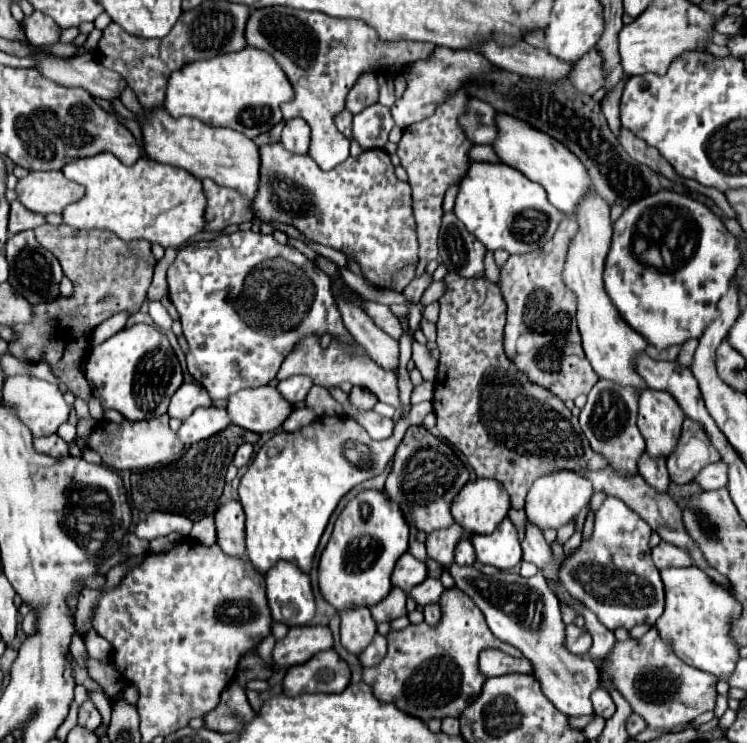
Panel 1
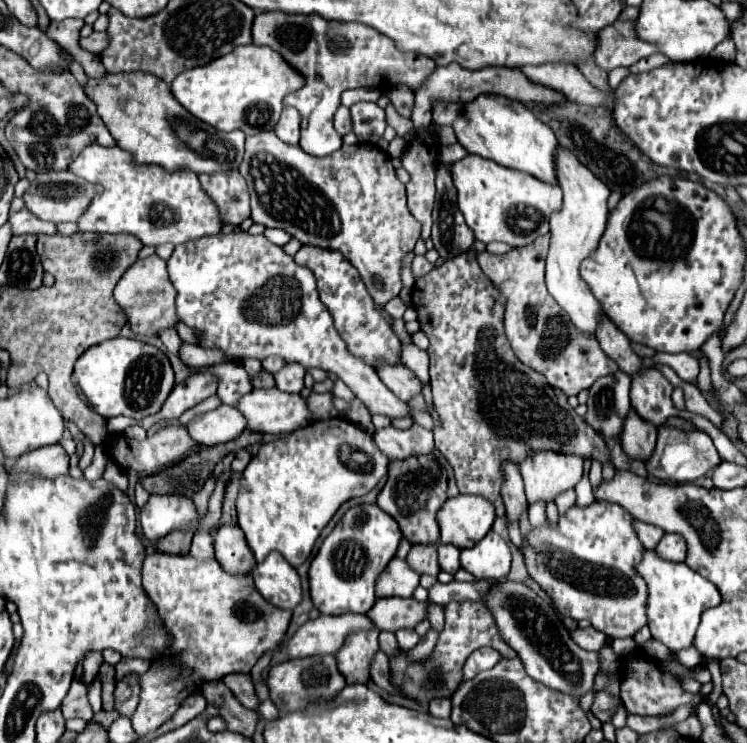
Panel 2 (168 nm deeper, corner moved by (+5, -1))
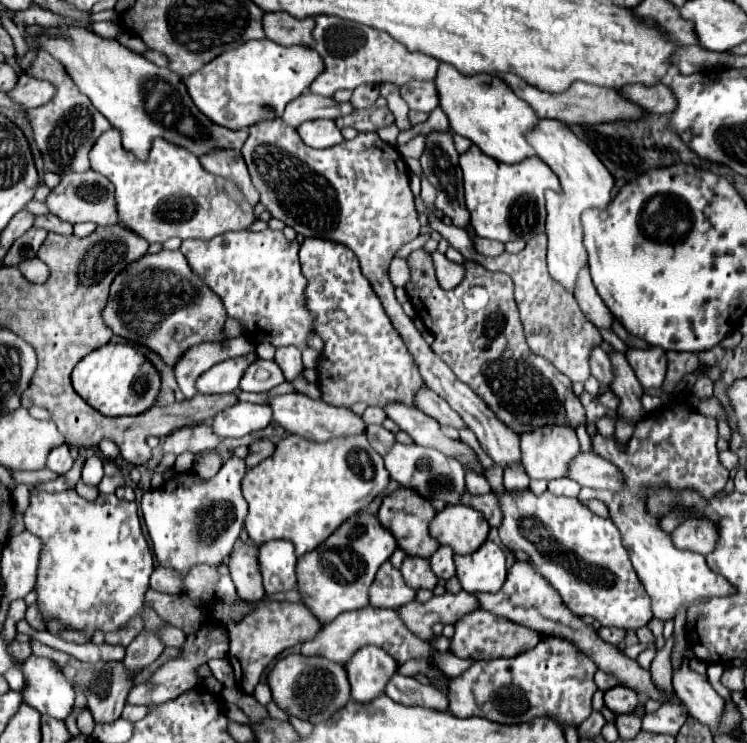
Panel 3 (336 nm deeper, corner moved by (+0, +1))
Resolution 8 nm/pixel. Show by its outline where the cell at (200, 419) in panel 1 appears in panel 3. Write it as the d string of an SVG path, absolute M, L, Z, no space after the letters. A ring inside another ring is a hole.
M238 402L214 416L212 430L222 438L242 438L250 432L266 428L268 424L270 424L270 408L266 408L266 404Z

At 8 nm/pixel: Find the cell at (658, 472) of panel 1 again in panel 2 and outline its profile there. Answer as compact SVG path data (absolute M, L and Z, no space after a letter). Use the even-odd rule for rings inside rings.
M631 408L625 422L623 422L623 430L621 430L623 450L631 458L639 458L645 462L655 450L655 440L657 440L657 428L653 428L651 422L645 422Z

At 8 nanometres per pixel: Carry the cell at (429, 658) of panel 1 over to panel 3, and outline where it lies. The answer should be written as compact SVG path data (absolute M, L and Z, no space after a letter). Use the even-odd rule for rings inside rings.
M484 608L464 614L460 620L456 620L454 628L456 628L456 634L450 640L450 652L458 658L472 658L472 660L512 658L512 656L518 656L518 654L534 648L542 638L536 630L530 630L522 624L506 620L504 616L496 616Z

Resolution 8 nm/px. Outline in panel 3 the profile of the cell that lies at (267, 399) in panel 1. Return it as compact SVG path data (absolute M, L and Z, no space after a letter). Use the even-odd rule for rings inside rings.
M298 392L282 394L282 396L270 396L266 400L266 404L272 408L272 422L282 426L286 432L298 434L306 440L326 442L334 436L350 436L350 434L358 434L358 432L366 430L366 424L362 422L362 418L358 414L354 414L352 410L330 406L324 400L312 400L312 398L298 394Z

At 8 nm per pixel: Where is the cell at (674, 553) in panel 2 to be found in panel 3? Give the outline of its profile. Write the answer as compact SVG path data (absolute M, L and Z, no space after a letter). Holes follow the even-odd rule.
M688 520L672 532L672 542L678 550L688 550L696 554L708 554L714 550L716 540L714 524L706 524L704 520Z

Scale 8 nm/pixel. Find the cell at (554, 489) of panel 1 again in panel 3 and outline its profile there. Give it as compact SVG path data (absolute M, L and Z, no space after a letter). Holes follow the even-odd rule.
M540 428L520 438L522 466L530 480L556 480L568 476L570 462L578 456L580 444L570 428Z

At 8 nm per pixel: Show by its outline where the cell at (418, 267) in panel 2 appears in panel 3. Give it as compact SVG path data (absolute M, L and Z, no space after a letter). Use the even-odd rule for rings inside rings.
M432 252L432 260L434 260L434 268L436 268L436 276L438 276L440 286L442 288L456 288L464 276L464 266L450 262L440 252Z

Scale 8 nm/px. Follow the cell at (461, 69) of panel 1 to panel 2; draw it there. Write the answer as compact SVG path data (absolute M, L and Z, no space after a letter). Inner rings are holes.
M457 64L445 66L445 68L435 68L435 72L425 80L425 84L421 88L415 90L415 106L413 106L413 116L411 120L415 122L415 130L427 128L431 124L431 104L433 100L451 100L451 102L471 102L473 98L477 98L479 94L501 94L507 96L511 100L519 100L519 102L531 102L537 106L553 106L553 102L567 102L565 94L547 88L543 84L537 84L533 80L529 80L521 70L517 68L481 68L481 70L465 70Z

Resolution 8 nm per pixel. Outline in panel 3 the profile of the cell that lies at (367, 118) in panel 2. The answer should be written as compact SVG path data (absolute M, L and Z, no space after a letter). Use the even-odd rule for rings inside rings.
M364 84L364 86L358 86L352 94L352 106L354 108L370 108L374 106L374 102L378 100L378 86L372 86L372 84Z

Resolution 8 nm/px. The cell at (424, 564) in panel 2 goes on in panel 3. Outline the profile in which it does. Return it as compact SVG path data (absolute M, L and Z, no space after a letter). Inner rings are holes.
M406 556L400 568L406 584L412 588L434 588L438 584L438 576L434 576L430 568L430 560L424 556Z

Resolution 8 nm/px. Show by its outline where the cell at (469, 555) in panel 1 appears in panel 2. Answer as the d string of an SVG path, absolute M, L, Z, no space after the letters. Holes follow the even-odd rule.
M439 544L437 546L439 554L439 566L443 572L455 574L459 570L459 548L453 544Z

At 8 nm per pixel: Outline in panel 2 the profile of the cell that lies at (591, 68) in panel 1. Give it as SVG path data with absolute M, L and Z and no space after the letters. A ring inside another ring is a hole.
M617 20L599 32L599 44L595 50L597 66L609 72L619 66L631 66L657 52L657 46L641 42L641 38L633 34L633 26L635 20Z

